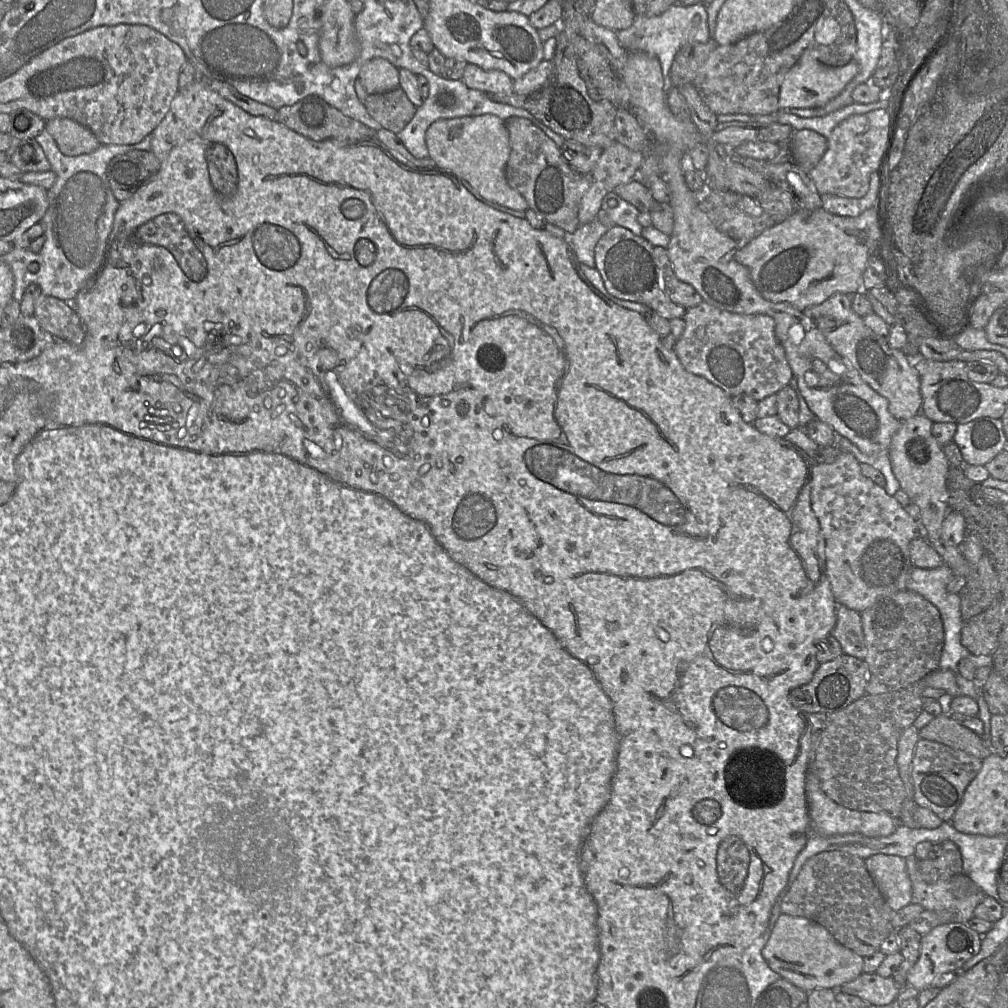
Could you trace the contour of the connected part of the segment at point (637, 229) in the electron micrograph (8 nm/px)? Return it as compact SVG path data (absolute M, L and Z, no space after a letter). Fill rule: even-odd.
M614 191L604 196L601 210L605 211L613 224L627 228L635 235L642 236L643 227L637 219L640 211Z

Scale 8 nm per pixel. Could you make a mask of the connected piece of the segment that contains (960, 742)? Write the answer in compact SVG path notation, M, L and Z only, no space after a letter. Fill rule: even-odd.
M940 714L919 730L919 737L964 751L981 760L993 753L982 736L954 720L951 715Z

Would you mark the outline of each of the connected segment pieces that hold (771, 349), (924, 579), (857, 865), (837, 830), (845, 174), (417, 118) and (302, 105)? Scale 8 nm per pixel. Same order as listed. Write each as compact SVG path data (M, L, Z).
M703 301L687 309L683 320L685 328L680 338L676 340L673 350L687 372L704 377L730 397L747 394L758 402L790 385L793 372L784 348L775 335L775 322L772 317L763 314L736 314L718 309Z
M945 563L934 569L912 567L907 581L907 589L918 593L939 610L944 629L944 646L939 661L939 668L952 671L955 675L961 695L969 696L977 701L977 696L978 693L981 693L981 688L979 688L973 680L967 680L964 678L958 669L960 660L974 656L971 655L961 643L962 626L964 621L961 616L960 597L958 594L950 593L947 590L948 583L954 577L954 573Z
M825 851L809 858L795 881L786 888L779 906L783 914L804 917L824 926L840 944L862 957L880 951L882 942L895 931L891 923L894 910L871 878L865 860L846 852Z
M813 755L809 764L811 770L807 771L806 774L805 796L808 806L810 830L812 832L825 837L859 833L874 838L889 836L895 832L900 822L887 813L855 811L832 801L821 788L819 778L815 771Z
M887 109L854 114L838 124L827 138L827 150L809 172L820 195L861 198L869 189L870 176L879 169L889 139L891 122Z
M417 60L413 61L414 65L411 70L414 75L423 75L429 85L429 95L419 106L412 120L405 126L403 130L396 135L403 142L406 149L418 159L427 158L429 156L428 149L425 143L425 134L429 126L438 119L459 118L464 116L479 116L484 114L494 114L506 121L511 117L522 117L530 120L535 126L540 128L556 145L561 148L566 141L561 135L555 133L541 121L536 119L530 112L523 108L516 108L510 105L501 104L492 101L489 96L481 91L468 88L462 80L448 80L436 75L428 68L422 66Z
M316 95L307 96L293 105L281 107L277 110L276 121L314 141L365 139L371 138L375 133L375 131L363 123L344 115L341 111Z

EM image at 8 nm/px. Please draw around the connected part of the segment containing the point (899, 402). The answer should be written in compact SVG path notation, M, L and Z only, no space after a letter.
M835 293L803 313L814 321L835 352L849 360L861 378L888 400L888 410L896 419L904 421L921 412L920 378L912 365L913 360L903 350L890 347L884 338L864 324L863 317L852 309L849 295Z

